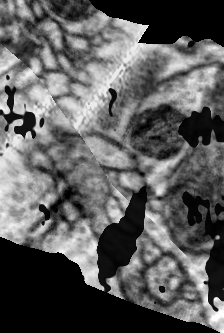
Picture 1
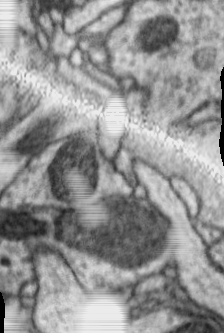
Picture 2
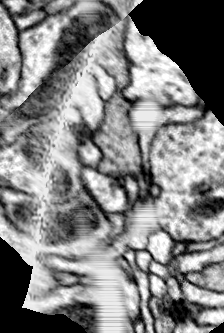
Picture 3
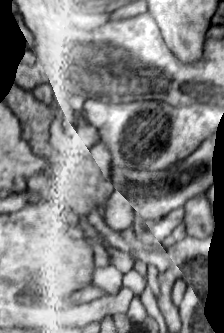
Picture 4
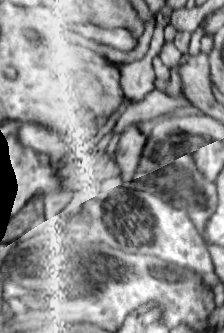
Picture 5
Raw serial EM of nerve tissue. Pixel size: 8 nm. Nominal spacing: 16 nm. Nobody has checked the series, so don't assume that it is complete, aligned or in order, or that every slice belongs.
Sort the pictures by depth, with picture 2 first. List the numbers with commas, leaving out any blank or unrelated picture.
2, 1, 4, 3, 5

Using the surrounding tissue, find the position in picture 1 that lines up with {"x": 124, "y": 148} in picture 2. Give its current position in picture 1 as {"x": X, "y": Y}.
{"x": 119, "y": 175}

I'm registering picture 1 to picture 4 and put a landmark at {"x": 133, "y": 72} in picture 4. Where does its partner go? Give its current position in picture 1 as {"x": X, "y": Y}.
{"x": 205, "y": 175}

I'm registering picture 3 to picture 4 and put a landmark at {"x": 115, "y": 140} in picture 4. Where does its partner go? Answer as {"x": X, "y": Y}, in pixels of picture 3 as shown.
{"x": 66, "y": 167}

